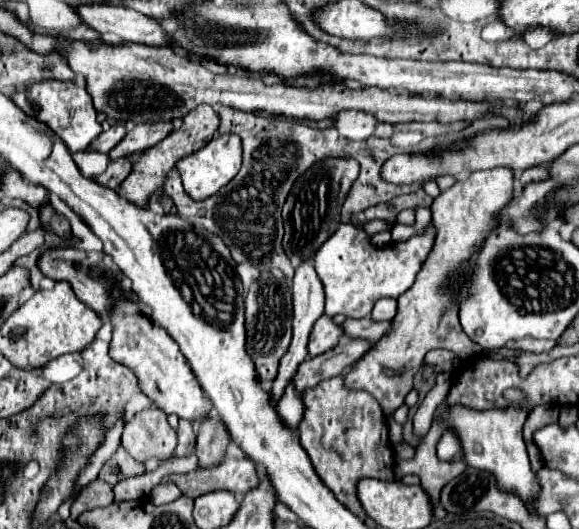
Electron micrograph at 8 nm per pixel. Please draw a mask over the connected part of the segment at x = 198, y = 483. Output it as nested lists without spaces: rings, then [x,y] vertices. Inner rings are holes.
[[[231,445],[231,449],[231,461],[223,459],[217,467],[185,473],[181,477],[175,477],[173,483],[185,497],[191,499],[215,489],[233,489],[235,495],[243,495],[259,483],[259,475],[253,467],[253,461],[245,459],[245,453],[237,445]]]

